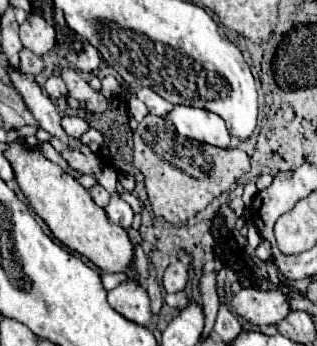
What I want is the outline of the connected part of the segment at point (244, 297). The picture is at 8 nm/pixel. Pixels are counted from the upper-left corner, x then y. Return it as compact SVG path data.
M242 288L232 298L232 312L254 326L268 326L282 322L290 312L290 304L278 290Z

